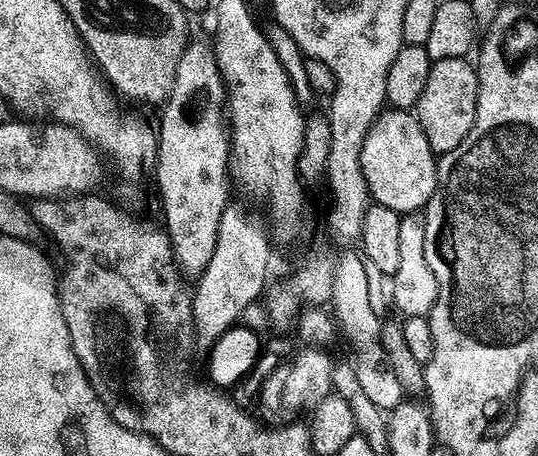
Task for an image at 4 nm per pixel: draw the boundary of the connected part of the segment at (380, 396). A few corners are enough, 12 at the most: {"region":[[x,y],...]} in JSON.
{"region":[[344,257],[334,278],[332,314],[358,345],[352,369],[383,412],[404,391],[383,357],[374,307],[376,264]]}

